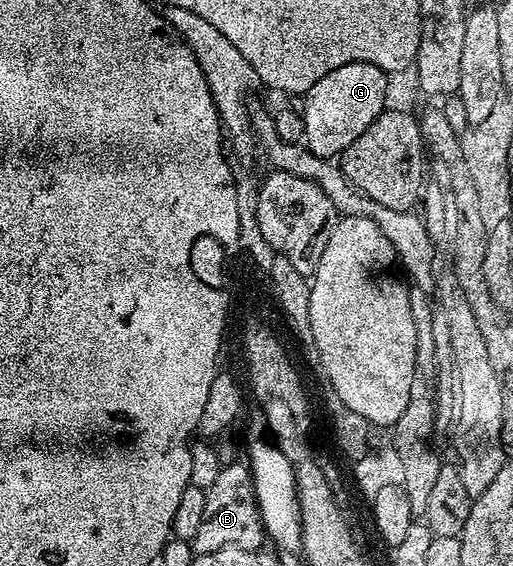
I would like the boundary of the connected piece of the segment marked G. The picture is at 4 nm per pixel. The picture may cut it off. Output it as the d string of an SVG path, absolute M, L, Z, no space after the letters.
M351 62L321 77L301 99L302 146L319 158L338 158L384 110L387 76L372 63Z

